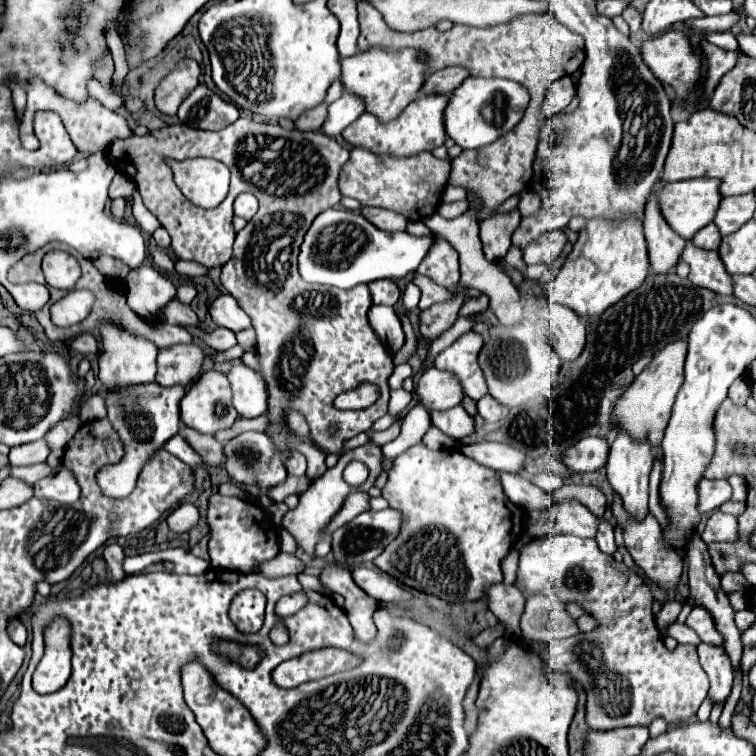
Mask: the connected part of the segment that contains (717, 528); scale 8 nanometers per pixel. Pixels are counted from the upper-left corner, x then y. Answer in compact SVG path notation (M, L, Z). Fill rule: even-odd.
M712 514L708 524L706 524L706 530L702 534L702 540L706 540L708 544L710 542L736 542L736 534L738 534L738 520L730 514Z

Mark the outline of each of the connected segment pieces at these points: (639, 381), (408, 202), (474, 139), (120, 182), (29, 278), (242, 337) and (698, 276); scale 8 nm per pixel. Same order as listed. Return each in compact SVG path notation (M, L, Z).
M678 338L678 342L668 342L668 346L660 348L654 354L652 362L634 378L632 386L624 392L624 396L614 406L612 416L616 418L618 428L626 428L634 438L648 436L648 440L652 442L652 448L656 448L662 442L664 428L666 428L668 418L670 418L670 412L672 412L672 402L676 402L676 394L678 394L678 390L682 386L682 380L684 380L684 354L686 352L688 352L688 338Z
M352 148L350 160L340 172L340 192L342 196L356 198L364 206L380 206L394 210L408 220L424 220L438 210L448 174L450 164L434 158L430 152L420 152L408 158L390 158L390 154L374 154L364 148Z
M470 76L452 92L452 100L444 112L446 134L464 150L482 148L498 140L502 134L510 132L522 120L528 102L530 94L518 82Z
M116 174L110 184L110 198L118 198L118 196L130 198L132 190L134 190L134 184L124 174Z
M42 248L40 252L34 252L26 258L22 258L18 264L12 266L8 278L16 284L24 284L24 282L38 282L38 284L46 284L44 282L44 274L42 274L42 268L40 268L40 262L44 258L44 252L46 248Z
M250 328L250 330L244 330L244 332L238 332L236 338L238 338L238 346L242 346L244 350L254 350L256 334L254 334L252 328Z
M686 240L680 260L690 266L688 278L692 284L714 290L716 294L732 294L732 278L724 270L724 264L720 262L720 254L716 254L716 250L700 250L698 246L692 246L692 240Z

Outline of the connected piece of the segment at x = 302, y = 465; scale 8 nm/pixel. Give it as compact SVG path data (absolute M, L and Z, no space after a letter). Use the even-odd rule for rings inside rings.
M300 452L288 454L284 458L284 466L286 466L286 470L288 470L290 476L302 476L306 472L306 458Z

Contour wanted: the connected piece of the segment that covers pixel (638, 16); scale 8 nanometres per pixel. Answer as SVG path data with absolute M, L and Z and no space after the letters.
M628 4L628 6L626 6L626 10L624 10L622 18L628 22L628 26L630 26L630 30L632 30L632 32L638 32L638 30L640 30L640 24L642 24L642 12L640 12L640 10L636 10L632 4Z

